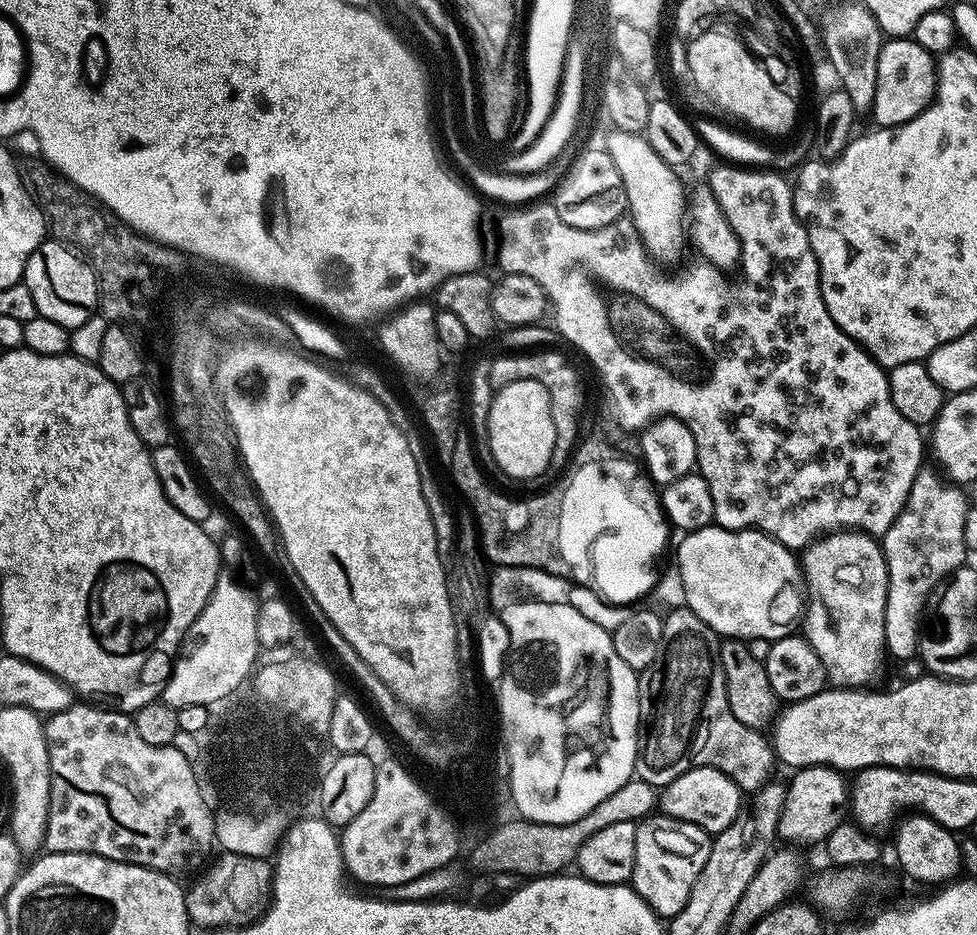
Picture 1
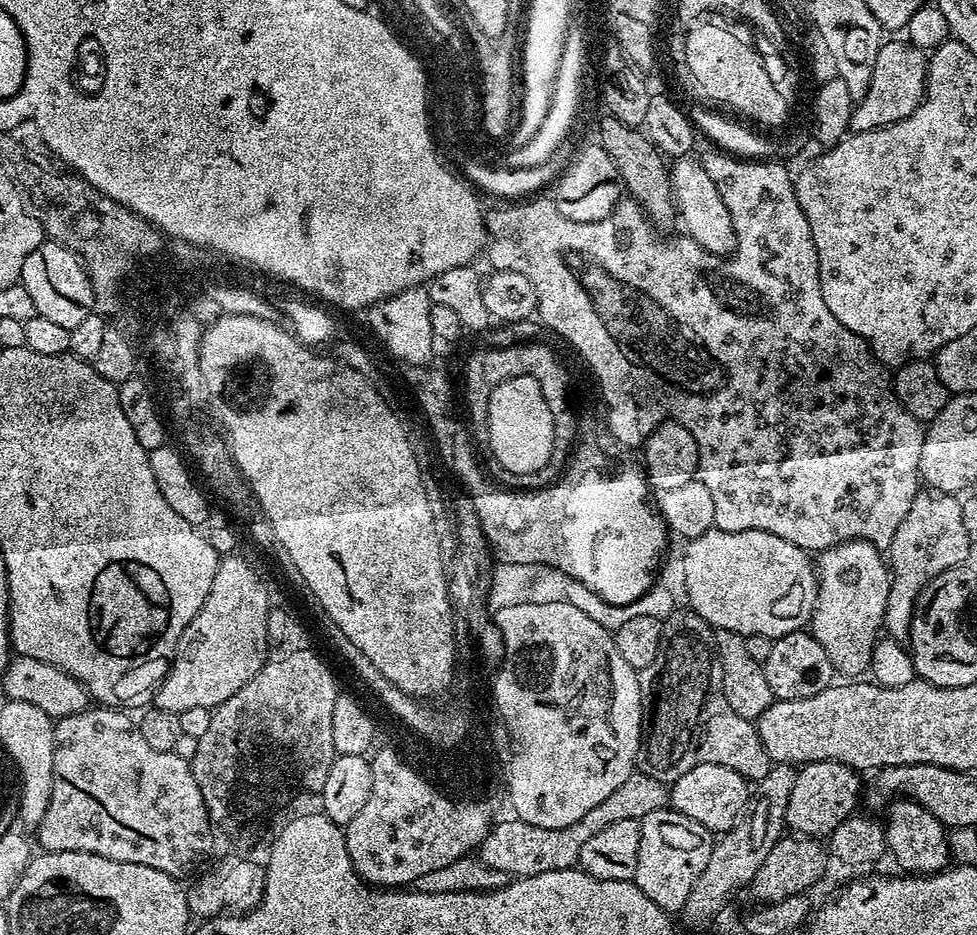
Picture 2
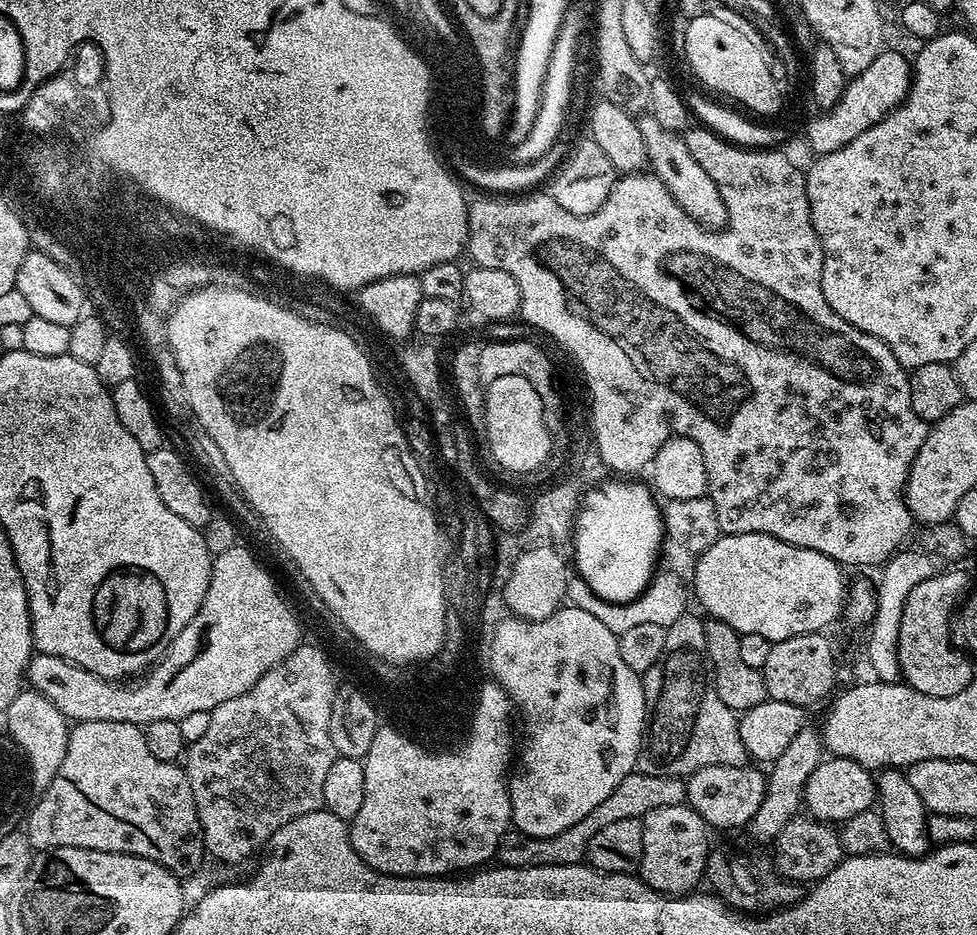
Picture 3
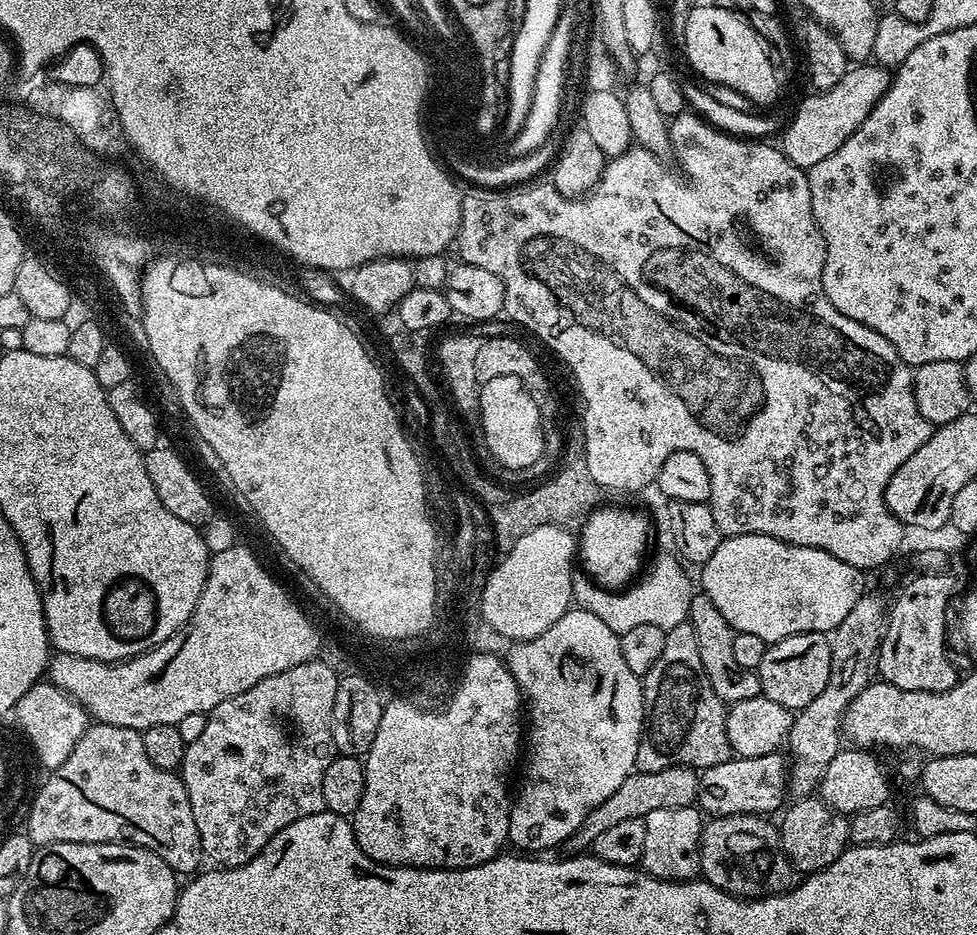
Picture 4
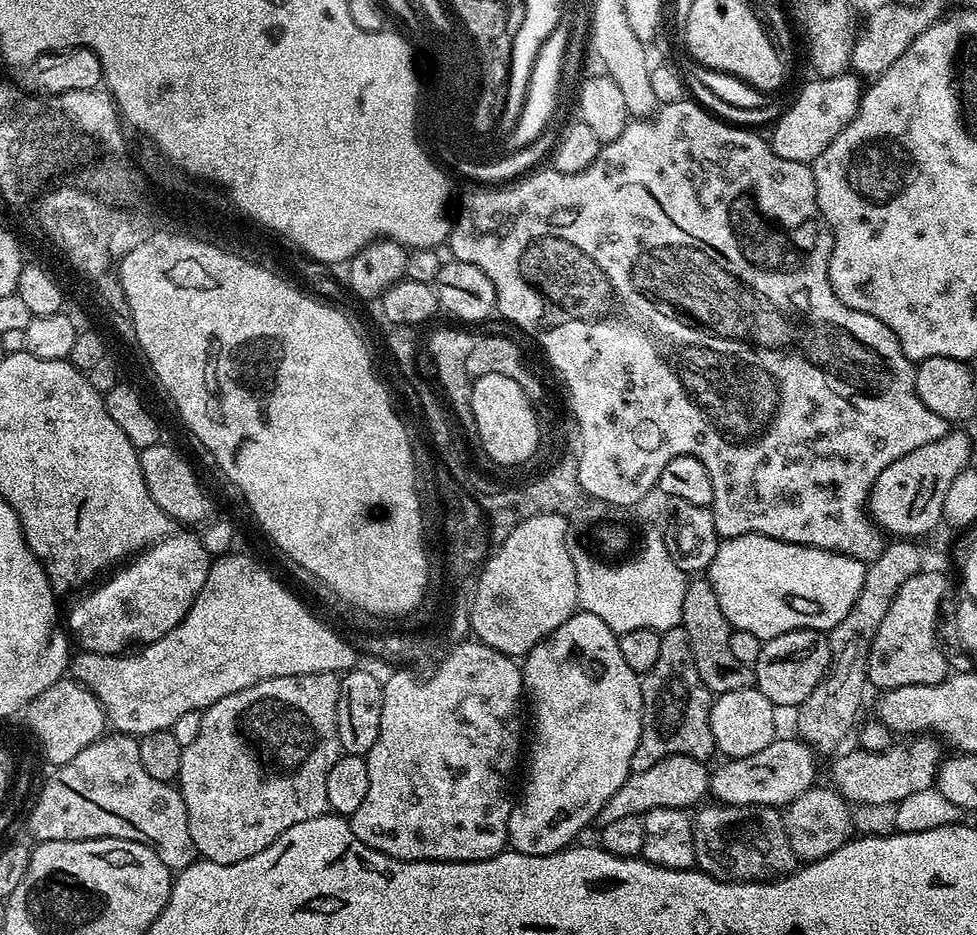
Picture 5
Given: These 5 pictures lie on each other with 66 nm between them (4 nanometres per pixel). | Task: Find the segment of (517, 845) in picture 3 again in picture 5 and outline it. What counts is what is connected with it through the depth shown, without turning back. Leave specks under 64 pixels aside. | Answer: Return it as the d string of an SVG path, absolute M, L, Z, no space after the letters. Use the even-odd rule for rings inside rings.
M671 756L662 758L662 762L654 762L650 770L629 772L626 782L622 782L622 786L618 786L616 793L602 806L598 817L599 823L605 825L631 816L643 818L650 810L659 808L688 810L691 809L691 804L699 805L710 792L710 768L707 768L708 766L705 761L695 760L689 756Z

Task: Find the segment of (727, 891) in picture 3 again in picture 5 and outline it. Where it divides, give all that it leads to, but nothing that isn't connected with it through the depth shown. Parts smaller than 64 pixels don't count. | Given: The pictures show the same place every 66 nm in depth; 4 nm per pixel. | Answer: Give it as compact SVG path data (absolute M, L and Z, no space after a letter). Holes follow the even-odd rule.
M708 802L700 810L700 813L692 816L695 867L699 871L719 880L781 880L783 876L791 876L796 871L798 861L790 846L790 838L786 838L781 809L770 806L730 806L719 802Z

